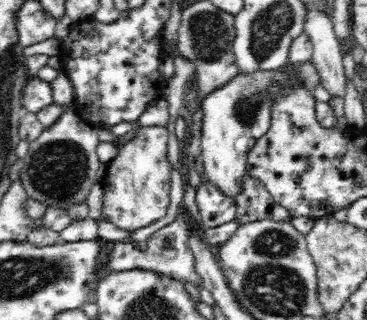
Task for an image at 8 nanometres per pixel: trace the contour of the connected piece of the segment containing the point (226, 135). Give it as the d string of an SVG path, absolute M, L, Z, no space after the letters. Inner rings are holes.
M311 62L306 64L289 63L291 72L272 70L272 72L250 74L248 77L236 75L228 85L214 90L204 98L201 110L203 119L201 126L201 155L200 162L204 168L204 180L208 180L220 193L236 202L238 194L244 191L244 178L247 175L247 152L254 146L255 139L260 138L270 126L270 101L262 94L262 90L271 80L297 78L312 91L320 85L317 71Z

